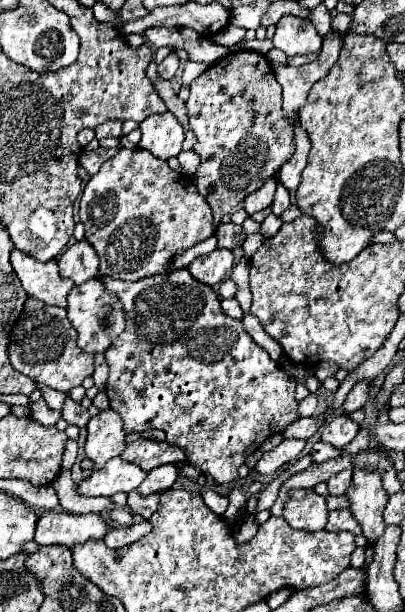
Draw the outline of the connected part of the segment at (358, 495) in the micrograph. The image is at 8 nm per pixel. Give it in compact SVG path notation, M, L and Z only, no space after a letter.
M353 467L351 487L345 495L351 501L353 517L363 527L363 535L367 537L369 545L373 545L387 527L383 521L383 509L387 505L389 495L383 489L381 473Z

